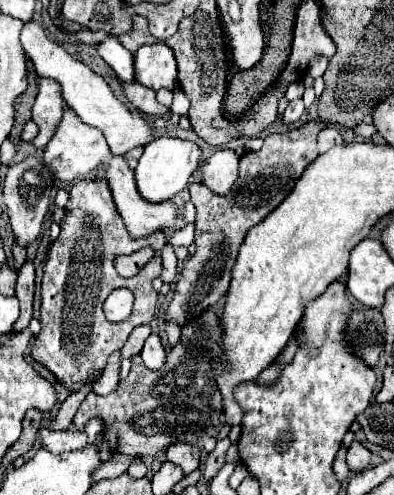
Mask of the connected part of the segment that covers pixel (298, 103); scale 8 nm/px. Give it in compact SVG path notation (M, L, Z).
M295 99L295 101L291 101L291 103L287 105L287 109L285 109L285 113L283 113L283 123L285 123L285 125L295 123L295 121L301 119L303 113L305 113L303 101L301 101L301 99Z

